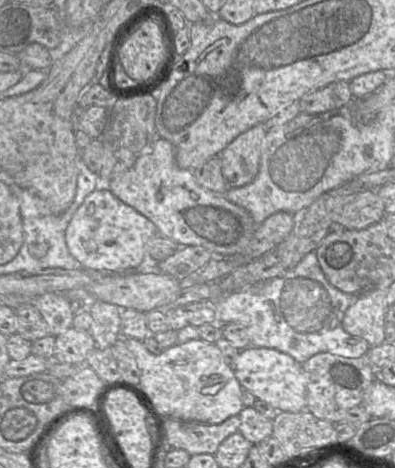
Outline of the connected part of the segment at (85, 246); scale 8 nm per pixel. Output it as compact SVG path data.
M97 189L85 197L66 228L65 239L69 252L80 262L83 269L108 273L128 273L135 270L139 273L159 271L158 263L182 247L161 234L151 220L106 189Z

